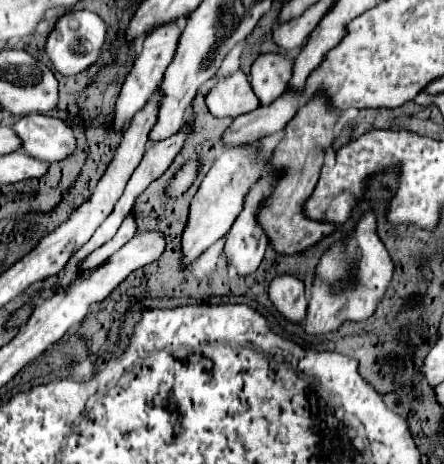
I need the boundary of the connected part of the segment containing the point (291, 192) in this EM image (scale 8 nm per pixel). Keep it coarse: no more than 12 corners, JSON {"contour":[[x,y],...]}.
{"contour":[[311,99],[275,147],[283,167],[259,223],[293,255],[335,231],[307,219],[337,115]]}

